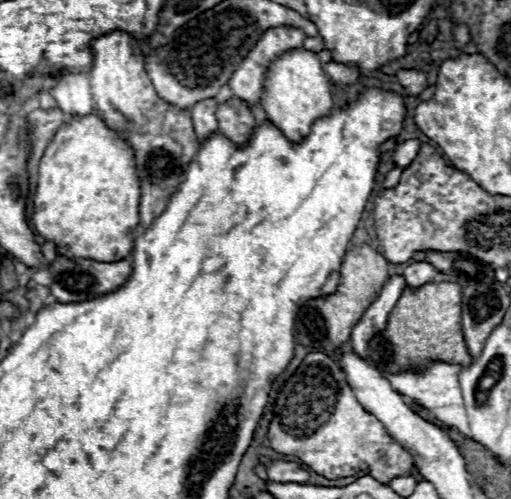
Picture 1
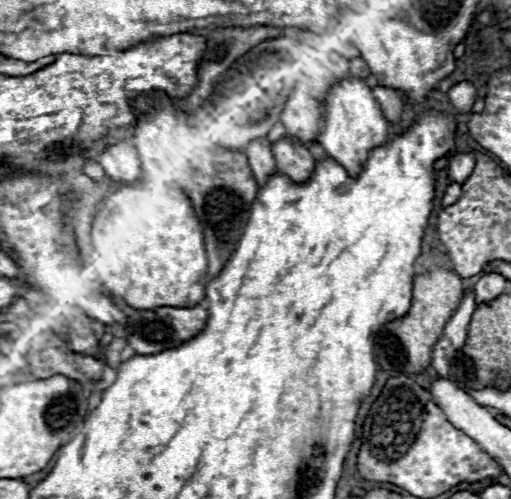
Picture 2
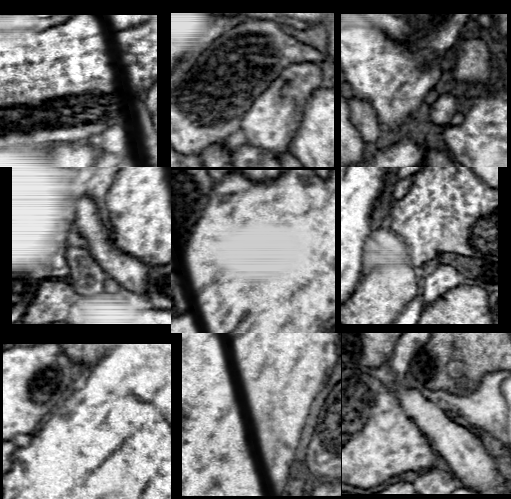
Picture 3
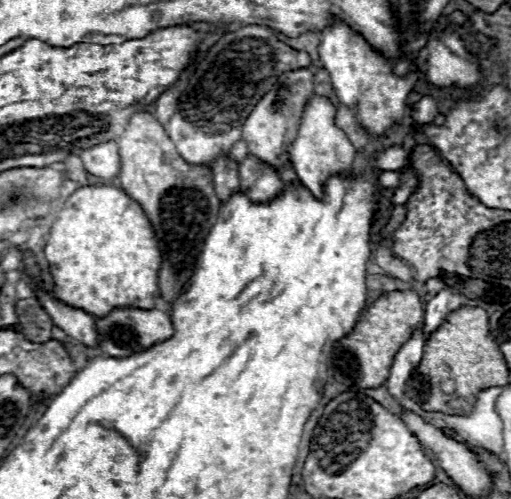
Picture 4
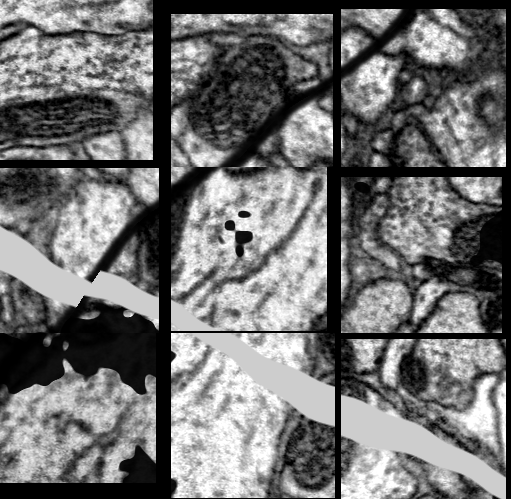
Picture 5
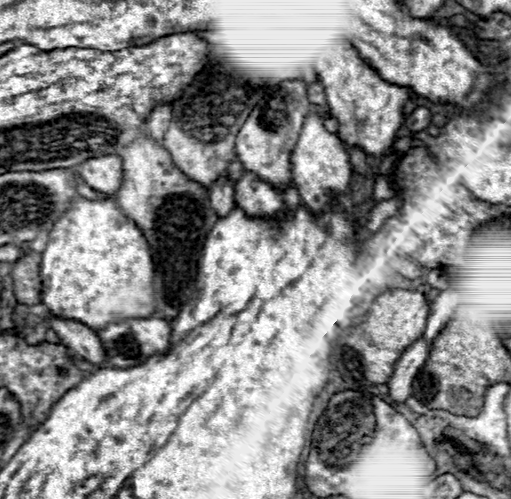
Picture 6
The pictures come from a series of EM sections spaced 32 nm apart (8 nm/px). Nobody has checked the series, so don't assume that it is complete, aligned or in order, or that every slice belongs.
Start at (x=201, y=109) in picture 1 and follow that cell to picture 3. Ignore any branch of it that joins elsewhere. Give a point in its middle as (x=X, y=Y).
(x=217, y=158)

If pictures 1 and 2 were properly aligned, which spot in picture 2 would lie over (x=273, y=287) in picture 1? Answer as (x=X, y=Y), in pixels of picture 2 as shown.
(x=348, y=314)

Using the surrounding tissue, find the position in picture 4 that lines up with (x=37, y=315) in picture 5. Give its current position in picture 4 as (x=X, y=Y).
(x=41, y=288)

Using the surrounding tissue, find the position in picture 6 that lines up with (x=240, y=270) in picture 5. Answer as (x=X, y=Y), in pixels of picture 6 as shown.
(x=258, y=301)

